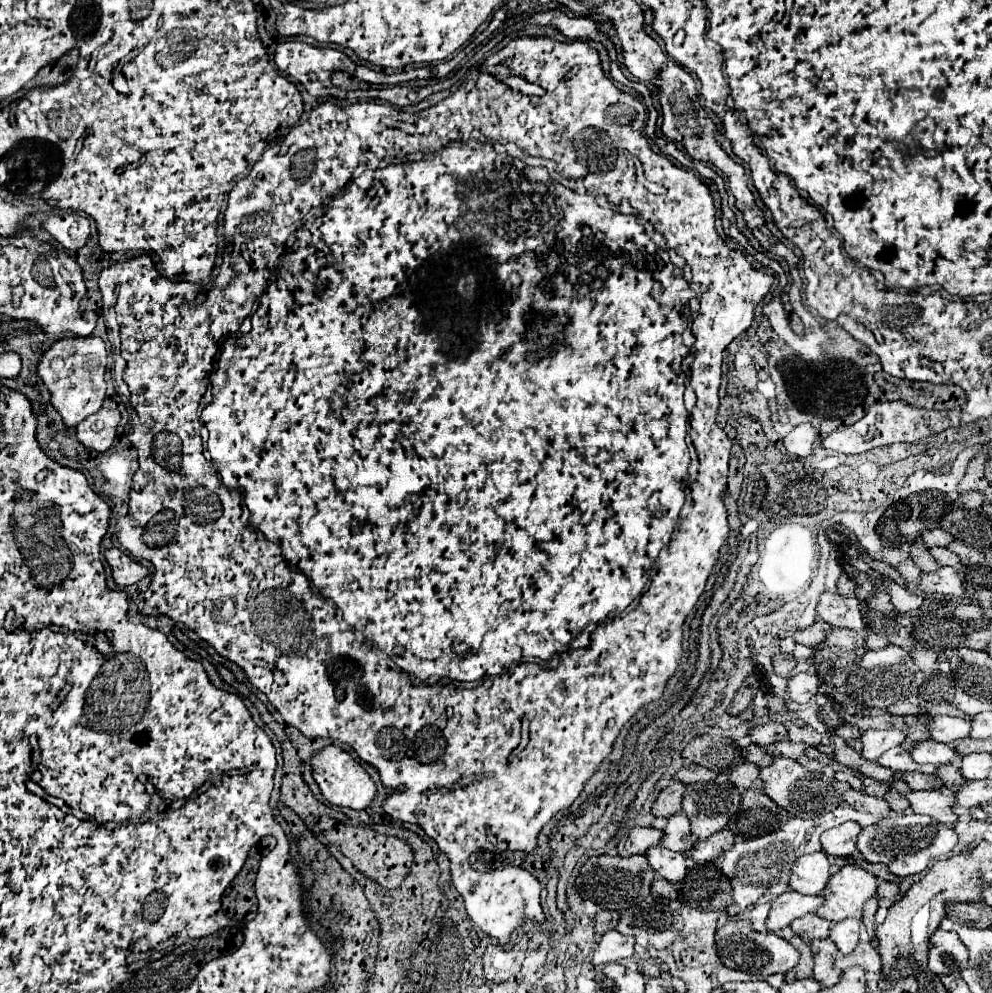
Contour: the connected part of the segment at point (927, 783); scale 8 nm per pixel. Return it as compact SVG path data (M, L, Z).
M904 773L904 781L910 785L912 791L920 789L942 789L942 781L934 775L922 775L922 773Z

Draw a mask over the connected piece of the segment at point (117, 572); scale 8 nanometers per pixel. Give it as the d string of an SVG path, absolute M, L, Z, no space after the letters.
M118 547L106 551L106 561L112 567L112 577L118 585L134 585L140 579L148 577L148 569L140 561L120 551Z

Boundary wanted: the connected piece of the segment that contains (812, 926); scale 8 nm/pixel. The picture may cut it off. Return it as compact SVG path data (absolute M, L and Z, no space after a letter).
M810 913L810 915L804 915L802 919L796 919L792 925L790 925L802 939L806 939L808 943L814 941L814 939L826 939L830 937L830 927L832 923L818 917L816 913Z

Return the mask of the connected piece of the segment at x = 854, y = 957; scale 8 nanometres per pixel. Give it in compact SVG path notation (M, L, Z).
M866 941L858 943L858 947L856 947L852 953L842 955L840 959L836 957L836 967L838 967L838 969L844 971L844 969L848 969L848 967L852 967L852 965L860 965L862 969L874 971L874 973L878 973L878 971L882 969L878 951L876 951L870 943L866 943Z

